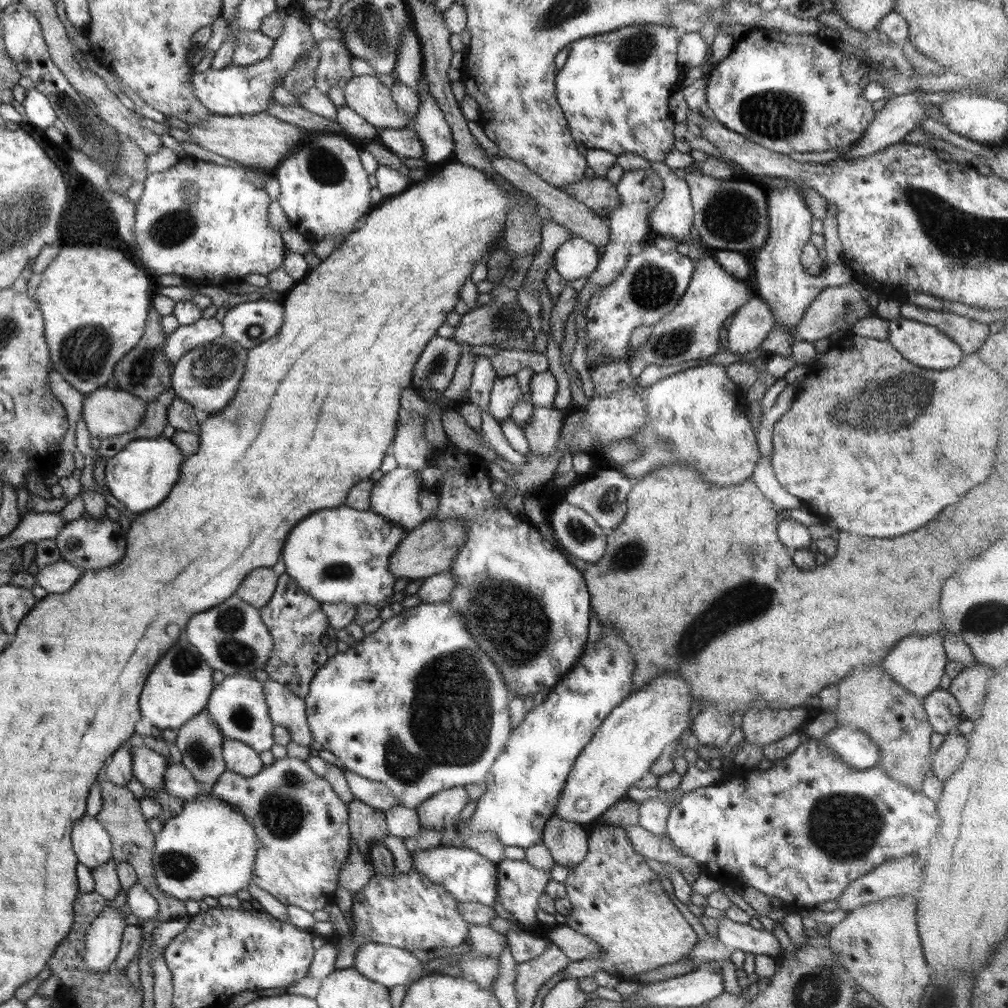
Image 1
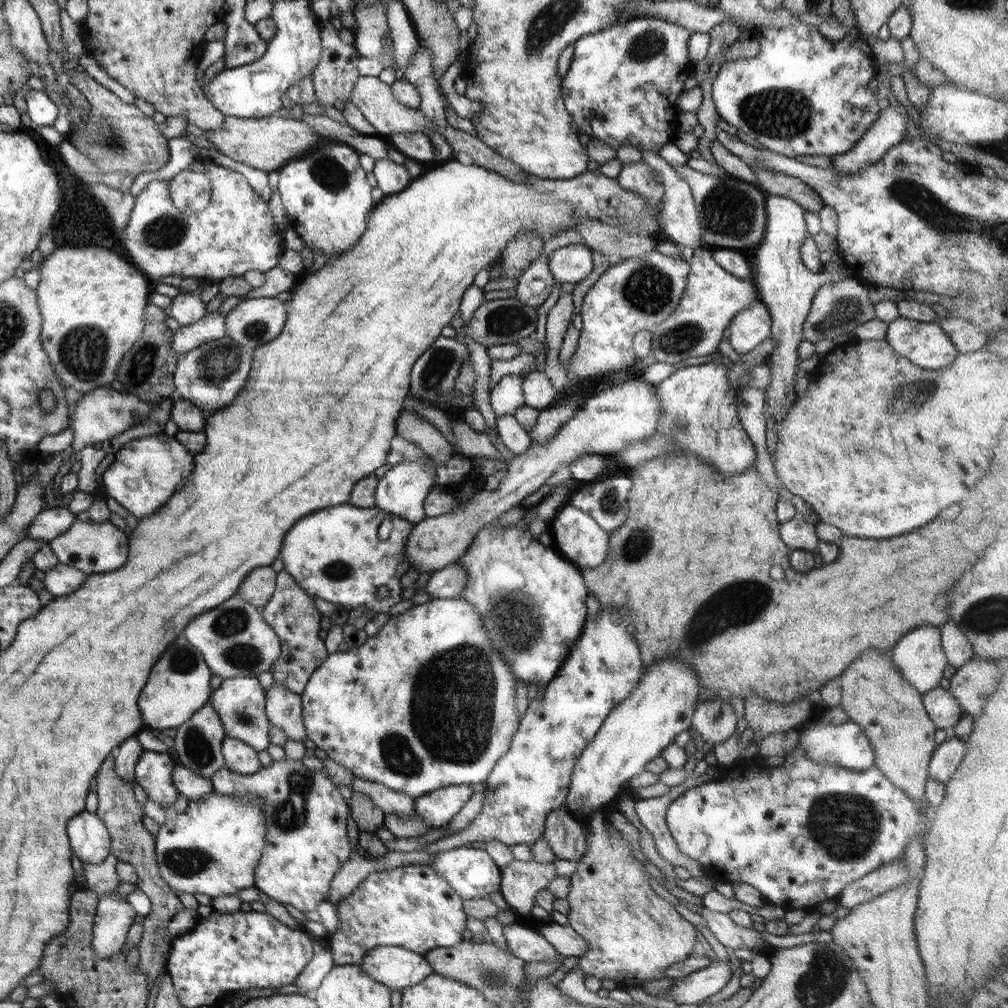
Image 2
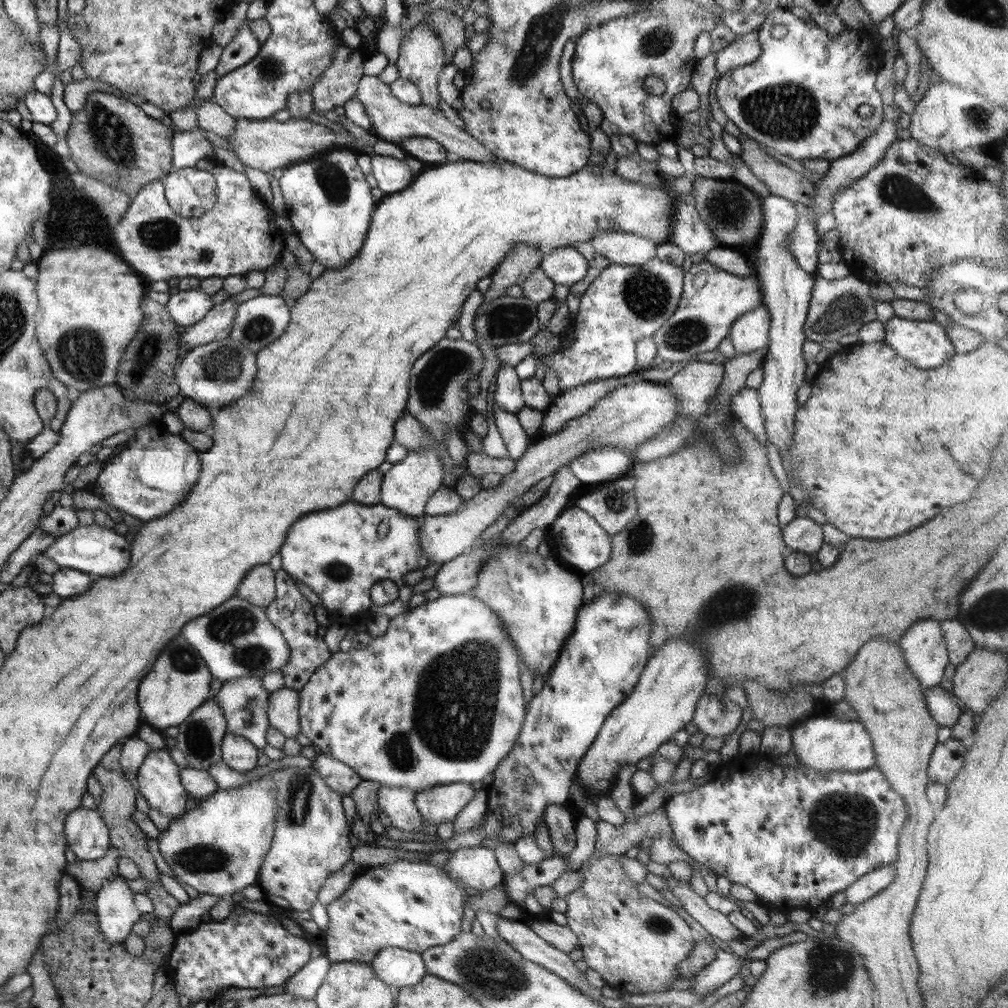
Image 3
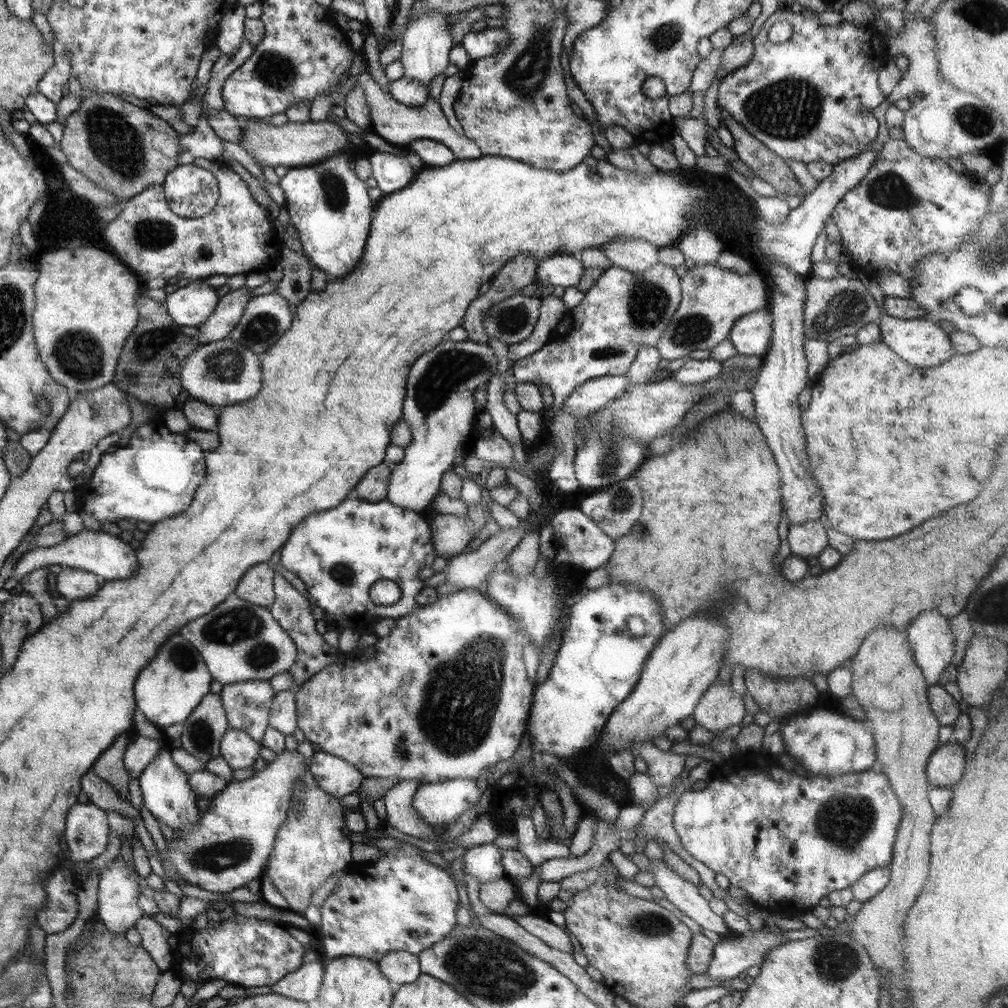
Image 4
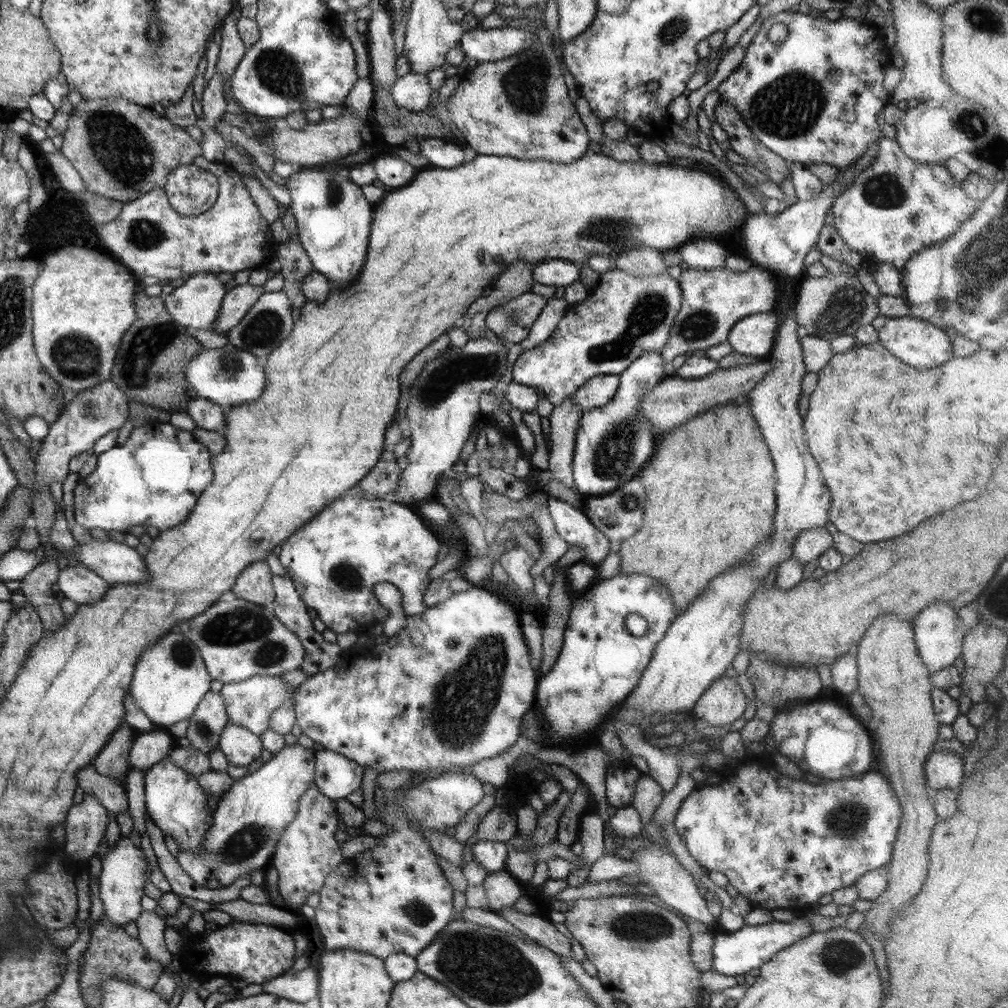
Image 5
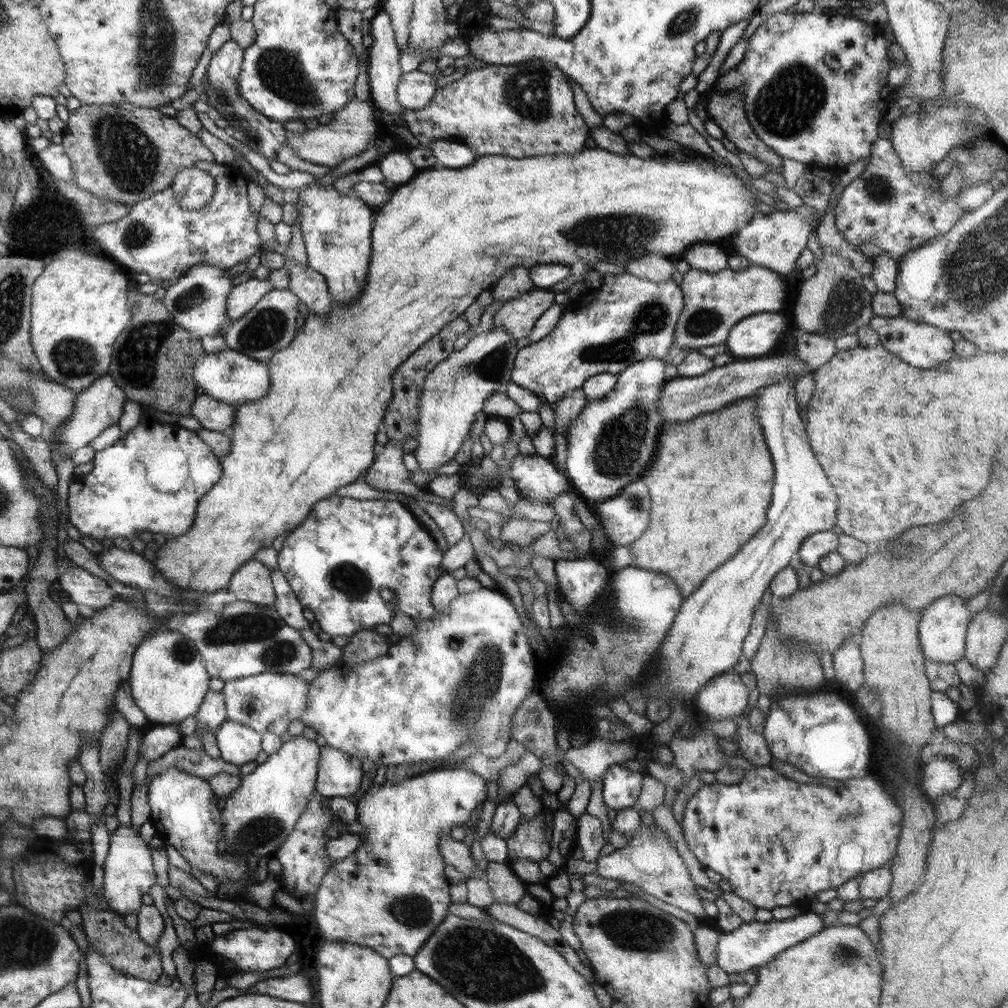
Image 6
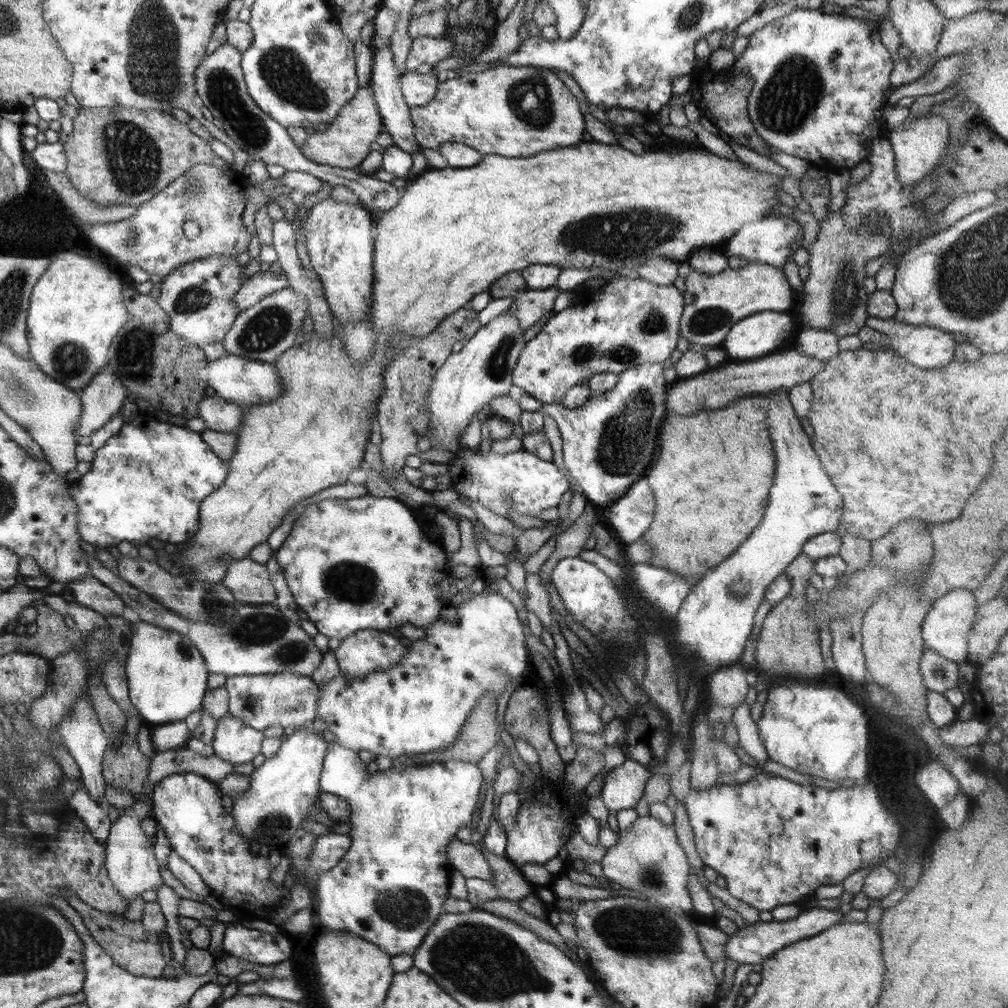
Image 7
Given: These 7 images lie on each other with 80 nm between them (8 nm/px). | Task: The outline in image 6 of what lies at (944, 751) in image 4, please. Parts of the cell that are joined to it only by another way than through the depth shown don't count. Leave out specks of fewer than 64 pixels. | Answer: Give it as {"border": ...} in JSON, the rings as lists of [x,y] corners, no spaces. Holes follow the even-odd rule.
{"border":[[[934,756],[920,768],[920,786],[931,799],[938,799],[961,785],[962,770],[950,757]]]}

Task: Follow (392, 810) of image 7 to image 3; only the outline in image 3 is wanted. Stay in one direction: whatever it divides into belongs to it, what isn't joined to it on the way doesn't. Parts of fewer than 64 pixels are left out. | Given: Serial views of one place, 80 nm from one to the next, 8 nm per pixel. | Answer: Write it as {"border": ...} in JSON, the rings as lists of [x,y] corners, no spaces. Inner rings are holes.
{"border":[[[324,753],[316,755],[311,767],[332,790],[343,796],[349,795],[362,782],[354,769]],[[452,783],[436,785],[415,794],[415,805],[425,823],[442,824],[452,823],[464,807],[474,798],[477,790],[470,783]],[[398,859],[370,867],[325,910],[330,922],[322,931],[326,956],[333,963],[369,963],[380,950],[395,947],[410,952],[450,944],[459,932],[464,916],[464,892],[450,876],[430,863]]]}

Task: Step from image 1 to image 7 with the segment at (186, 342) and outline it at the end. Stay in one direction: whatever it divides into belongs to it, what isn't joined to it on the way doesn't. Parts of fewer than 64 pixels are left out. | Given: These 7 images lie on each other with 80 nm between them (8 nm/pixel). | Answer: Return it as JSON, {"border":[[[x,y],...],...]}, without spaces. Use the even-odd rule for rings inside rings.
{"border":[[[272,270],[258,271],[247,278],[234,297],[238,312],[252,308],[257,302],[264,300],[273,292],[278,292],[289,286],[288,277],[282,271],[275,274]]]}

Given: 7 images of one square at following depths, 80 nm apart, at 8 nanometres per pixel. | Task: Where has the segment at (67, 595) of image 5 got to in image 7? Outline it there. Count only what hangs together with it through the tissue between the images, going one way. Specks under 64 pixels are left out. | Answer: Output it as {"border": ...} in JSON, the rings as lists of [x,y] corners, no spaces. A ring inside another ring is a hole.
{"border":[[[91,574],[73,580],[66,588],[72,591],[74,602],[105,617],[123,616],[126,610],[119,594]]]}

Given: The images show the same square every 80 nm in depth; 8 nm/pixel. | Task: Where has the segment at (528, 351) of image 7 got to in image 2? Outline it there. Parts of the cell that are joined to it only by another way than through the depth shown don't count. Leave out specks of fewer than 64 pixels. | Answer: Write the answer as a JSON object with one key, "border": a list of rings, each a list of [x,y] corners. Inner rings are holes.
{"border":[[[654,249],[650,254],[640,258],[628,258],[617,265],[611,265],[598,281],[593,284],[584,296],[580,314],[582,316],[582,332],[576,352],[568,362],[568,372],[578,376],[581,383],[599,380],[605,374],[618,371],[628,371],[637,362],[632,348],[634,335],[640,331],[654,332],[657,326],[662,325],[678,306],[687,283],[689,263],[682,257],[662,255]]]}

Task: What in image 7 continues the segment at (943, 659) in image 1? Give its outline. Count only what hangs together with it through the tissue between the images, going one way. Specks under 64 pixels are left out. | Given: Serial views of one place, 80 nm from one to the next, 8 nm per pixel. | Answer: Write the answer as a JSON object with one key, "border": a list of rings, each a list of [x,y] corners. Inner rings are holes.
{"border":[[[957,588],[932,602],[932,607],[921,626],[925,648],[935,650],[941,657],[953,660],[955,663],[968,659],[969,632],[977,613],[976,598],[974,597],[973,591]]]}

